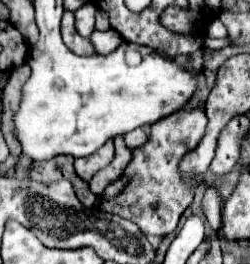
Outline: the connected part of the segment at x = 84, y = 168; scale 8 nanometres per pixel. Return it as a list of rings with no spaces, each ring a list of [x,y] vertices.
[[[107,142],[107,144],[101,146],[95,154],[85,156],[85,158],[77,158],[77,160],[75,160],[75,172],[77,172],[77,176],[83,178],[85,182],[89,182],[91,176],[93,176],[97,170],[105,168],[107,162],[113,160],[113,154],[115,154],[115,146],[113,146],[113,142]]]

